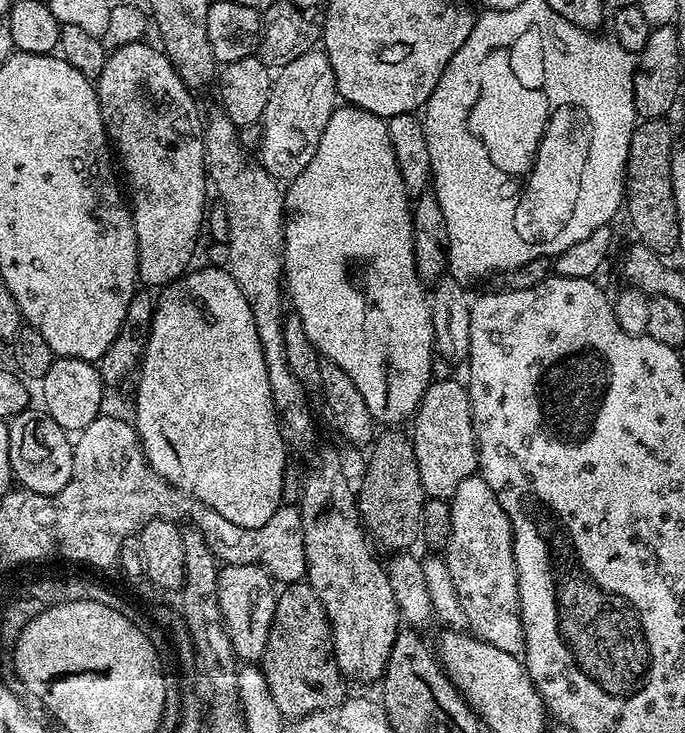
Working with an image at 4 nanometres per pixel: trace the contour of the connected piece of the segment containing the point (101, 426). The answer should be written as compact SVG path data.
M97 416L90 426L86 426L75 437L72 446L74 470L70 482L66 482L64 489L56 496L47 496L40 500L40 508L44 508L44 520L48 520L48 536L56 536L59 555L69 556L72 560L81 560L84 564L93 564L96 568L108 568L119 561L122 556L120 547L127 536L135 537L146 522L151 520L170 520L173 522L187 521L189 525L204 532L206 544L216 556L217 561L224 564L258 564L268 571L273 581L281 585L298 584L306 576L306 550L304 549L304 535L300 521L300 509L296 506L282 506L266 522L266 526L247 528L234 526L218 514L218 510L210 510L201 500L179 492L174 485L166 482L148 464L144 450L140 446L140 437L127 419Z

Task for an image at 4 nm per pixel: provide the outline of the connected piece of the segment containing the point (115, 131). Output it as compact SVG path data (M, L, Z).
M137 42L127 44L121 48L113 48L109 51L108 61L102 70L102 74L95 81L96 93L100 99L100 109L104 119L104 131L108 134L108 139L114 145L118 153L118 164L124 167L124 172L128 175L128 184L132 187L132 196L130 192L130 211L134 230L136 231L136 245L138 246L138 270L140 271L138 280L141 285L163 286L171 284L179 276L184 275L188 264L192 260L192 251L196 248L196 239L202 236L202 225L206 220L206 203L204 204L204 184L206 188L206 165L204 162L204 125L202 123L202 112L196 109L196 100L193 93L182 82L182 78L177 74L176 68L170 63L167 56L159 47L151 48L148 42Z

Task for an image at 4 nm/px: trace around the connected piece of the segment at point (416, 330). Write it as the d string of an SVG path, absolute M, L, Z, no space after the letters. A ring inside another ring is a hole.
M338 106L326 122L326 130L322 130L322 138L318 142L318 150L314 158L287 185L284 192L284 275L286 296L291 307L302 318L302 326L306 326L306 338L321 357L330 362L338 362L350 378L354 378L354 386L358 386L362 398L366 398L366 406L370 406L373 421L380 426L400 426L411 421L416 415L416 407L422 402L422 394L434 379L432 360L434 361L434 326L432 325L432 310L430 296L426 285L416 272L414 262L414 242L412 241L412 204L406 186L402 182L402 174L398 170L398 162L394 158L394 146L390 146L390 134L383 116L375 116L361 108Z

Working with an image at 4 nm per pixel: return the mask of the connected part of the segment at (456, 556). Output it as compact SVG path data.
M478 474L466 478L450 497L450 536L442 555L468 628L490 646L498 646L498 650L523 653L524 627L520 621L512 523L506 518L506 510L498 506L494 490Z

